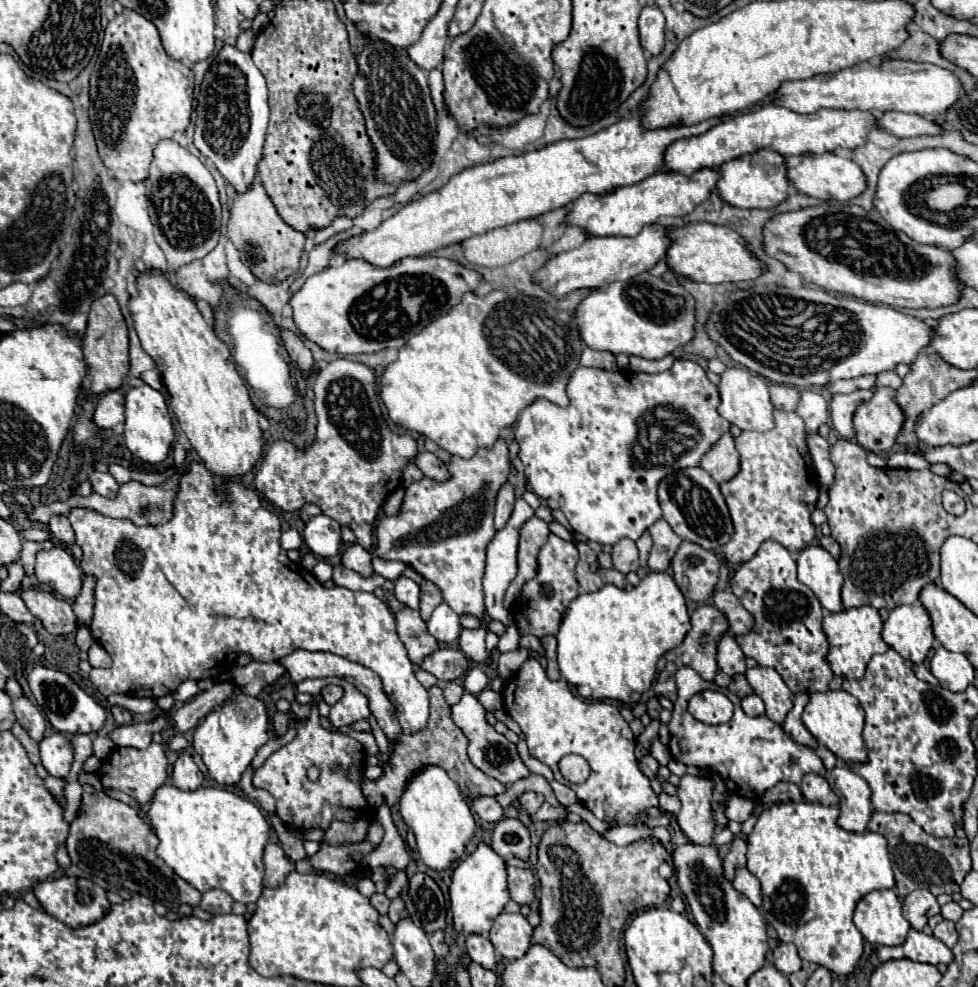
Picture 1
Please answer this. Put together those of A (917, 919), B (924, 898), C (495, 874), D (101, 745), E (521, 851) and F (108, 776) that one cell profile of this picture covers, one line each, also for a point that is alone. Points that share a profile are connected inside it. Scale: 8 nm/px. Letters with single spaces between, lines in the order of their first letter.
A B
C
D
E
F

